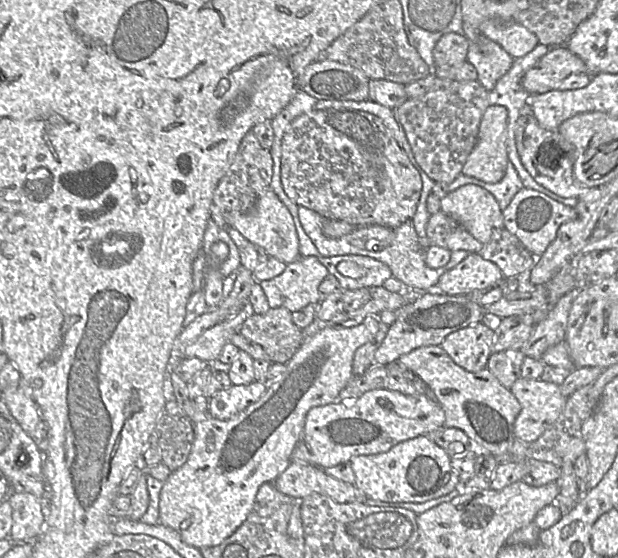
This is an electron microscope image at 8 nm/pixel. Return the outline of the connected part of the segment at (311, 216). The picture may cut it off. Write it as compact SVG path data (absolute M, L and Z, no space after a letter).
M299 207L298 218L305 233L317 247L323 257L339 255L359 255L376 259L386 264L393 277L402 281L410 290L428 292L435 289L445 268L429 268L425 264L425 250L419 243L412 220L407 220L397 228L382 226L356 227L352 232L340 238L329 238L323 233L323 217L306 207Z

